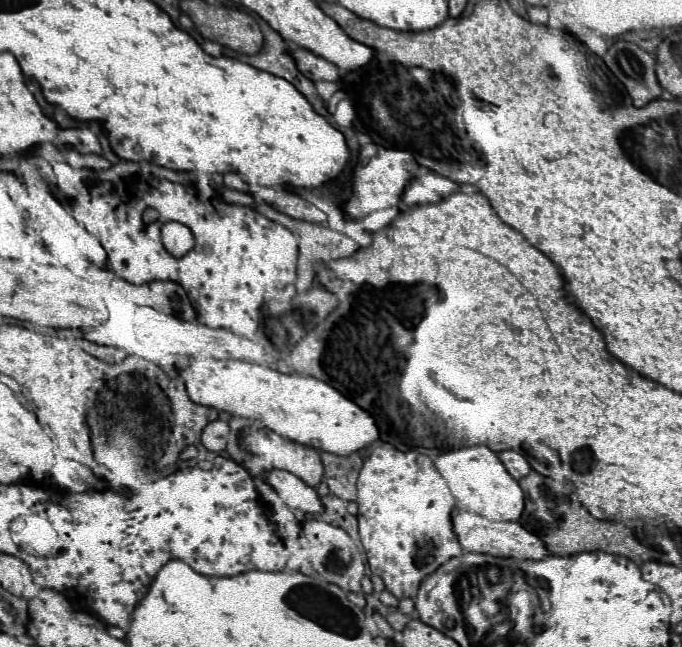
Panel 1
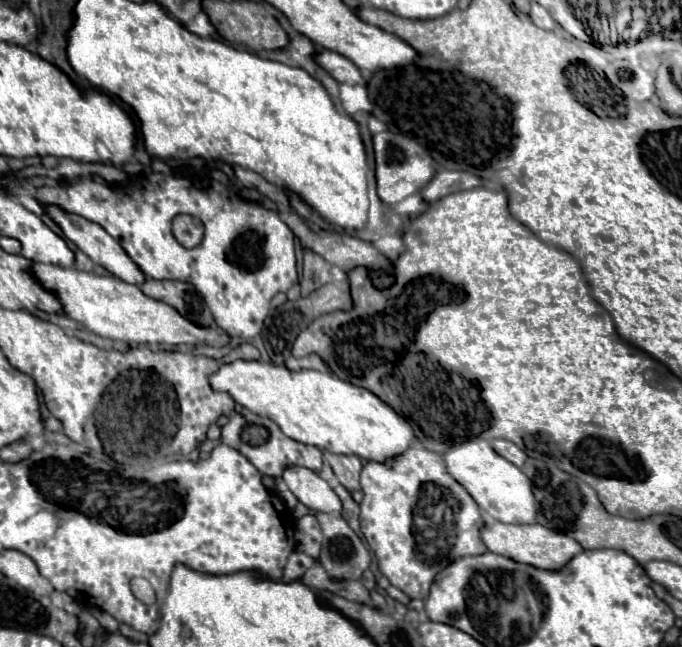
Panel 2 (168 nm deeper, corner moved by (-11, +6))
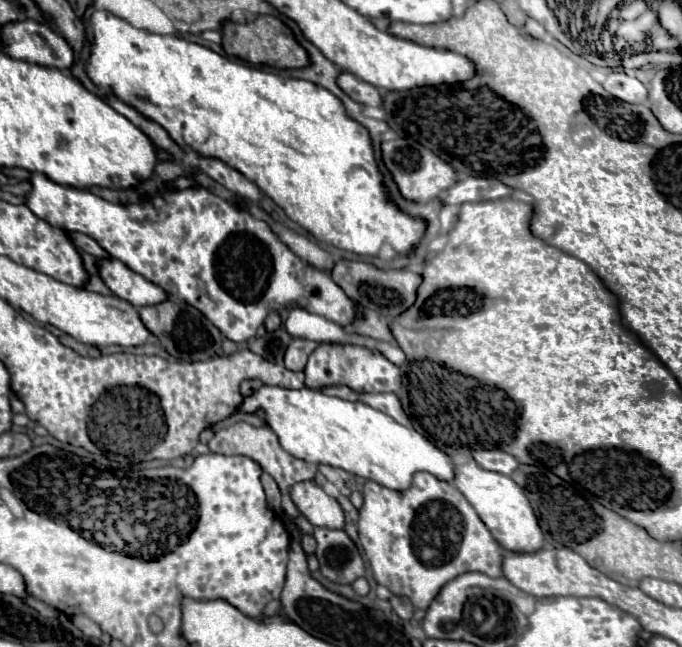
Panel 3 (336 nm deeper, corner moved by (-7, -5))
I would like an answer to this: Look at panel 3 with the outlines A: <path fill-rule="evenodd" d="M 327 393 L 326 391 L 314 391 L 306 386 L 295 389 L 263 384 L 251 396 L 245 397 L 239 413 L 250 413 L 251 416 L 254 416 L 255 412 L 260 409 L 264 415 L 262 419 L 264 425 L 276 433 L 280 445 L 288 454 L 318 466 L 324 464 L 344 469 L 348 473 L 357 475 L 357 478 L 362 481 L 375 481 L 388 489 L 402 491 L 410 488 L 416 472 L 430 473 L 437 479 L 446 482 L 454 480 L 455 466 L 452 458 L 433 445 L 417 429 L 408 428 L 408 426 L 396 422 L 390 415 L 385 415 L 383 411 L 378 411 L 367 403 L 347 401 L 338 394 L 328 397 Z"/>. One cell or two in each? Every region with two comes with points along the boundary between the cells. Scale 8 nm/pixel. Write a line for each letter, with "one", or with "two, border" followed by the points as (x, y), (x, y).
A: one

